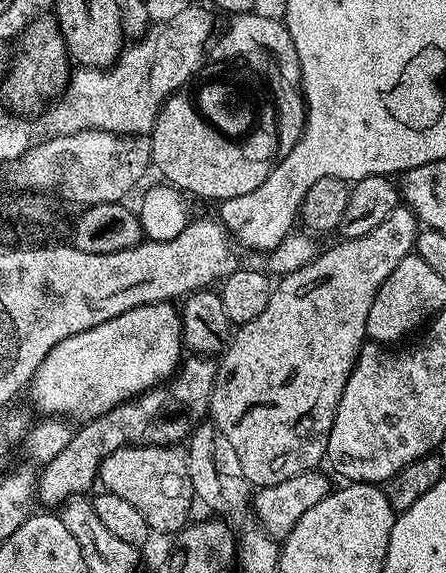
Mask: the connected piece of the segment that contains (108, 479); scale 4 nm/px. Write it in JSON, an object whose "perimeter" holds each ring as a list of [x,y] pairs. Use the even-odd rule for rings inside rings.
{"perimeter":[[[183,446],[171,447],[123,447],[100,466],[98,483],[107,494],[123,497],[142,518],[146,520],[149,532],[161,531],[169,537],[175,536],[188,526],[194,504],[194,492],[188,468],[188,452]]]}

